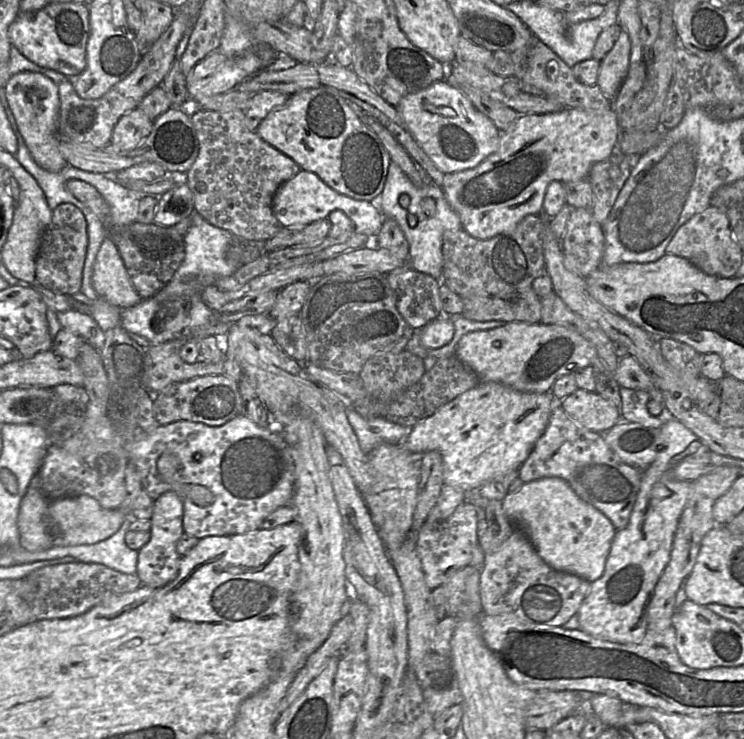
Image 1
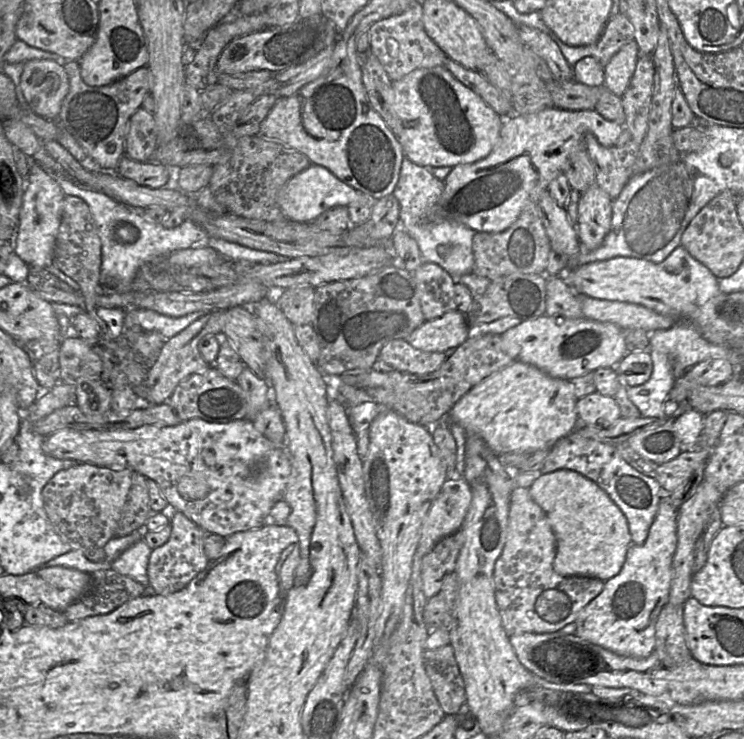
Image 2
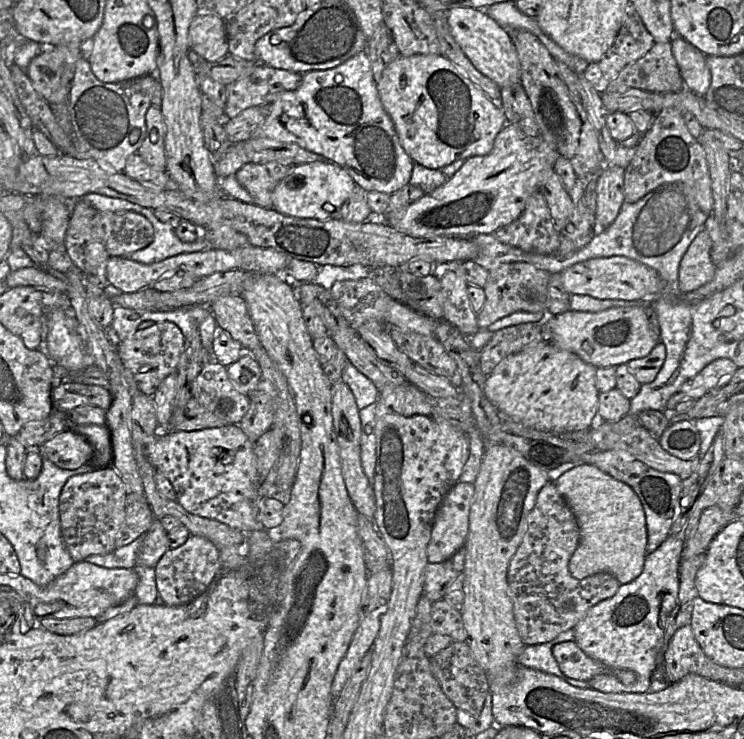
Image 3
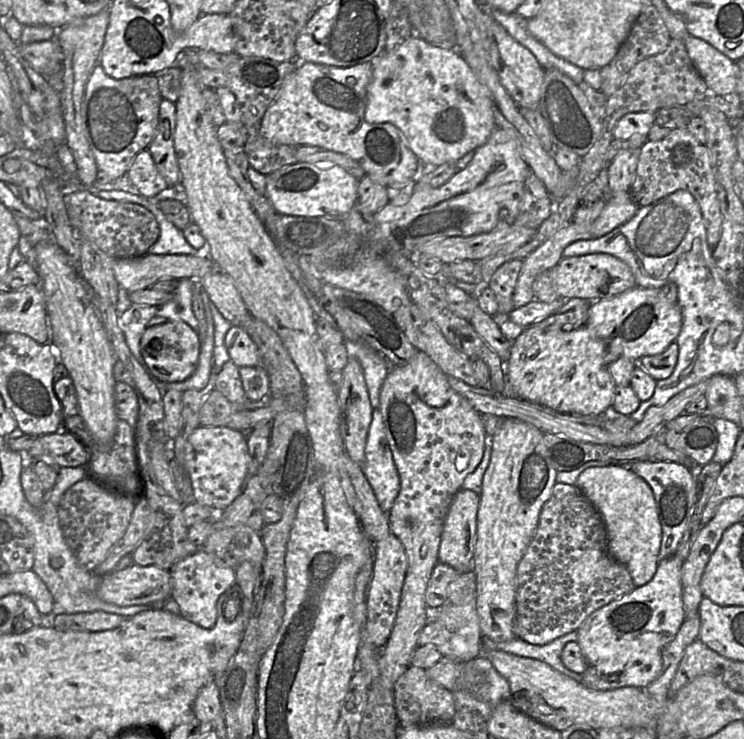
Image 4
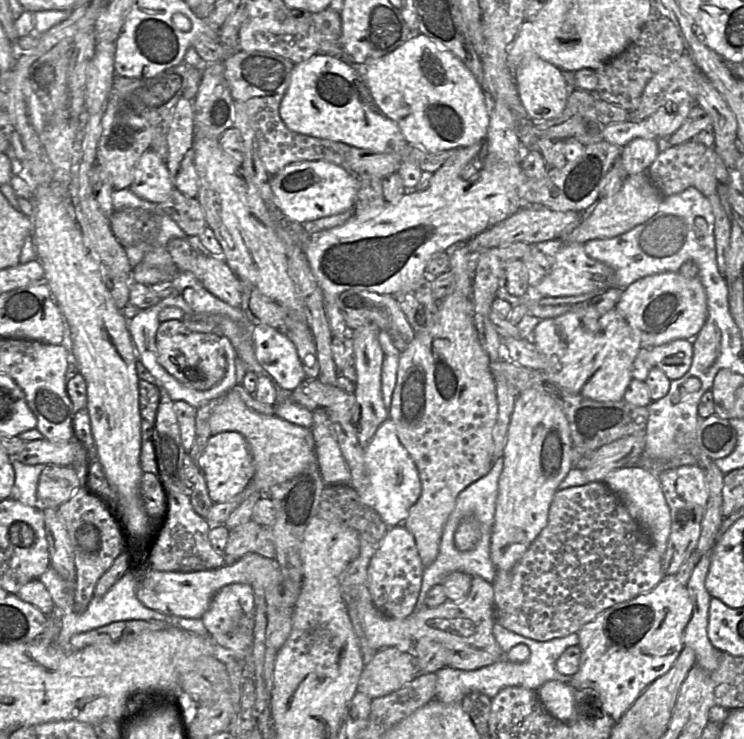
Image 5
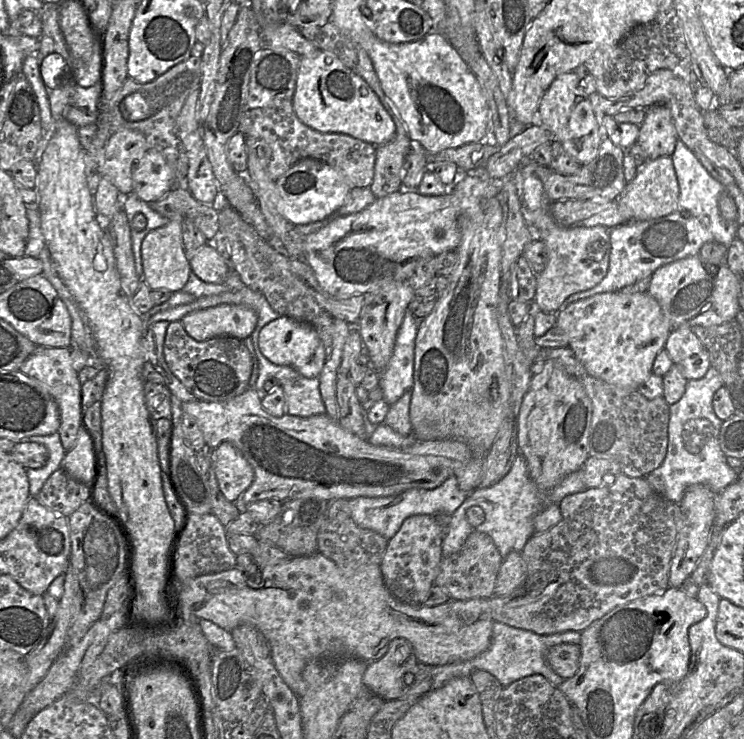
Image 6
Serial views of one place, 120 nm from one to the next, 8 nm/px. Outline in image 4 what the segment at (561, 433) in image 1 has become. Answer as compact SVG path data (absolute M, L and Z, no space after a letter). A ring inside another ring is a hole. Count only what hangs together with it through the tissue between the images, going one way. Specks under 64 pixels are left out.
M635 461L630 470L643 478L650 486L655 499L659 522L662 529L659 561L674 555L688 528L697 500L696 480L698 465L692 470L684 465L663 461Z

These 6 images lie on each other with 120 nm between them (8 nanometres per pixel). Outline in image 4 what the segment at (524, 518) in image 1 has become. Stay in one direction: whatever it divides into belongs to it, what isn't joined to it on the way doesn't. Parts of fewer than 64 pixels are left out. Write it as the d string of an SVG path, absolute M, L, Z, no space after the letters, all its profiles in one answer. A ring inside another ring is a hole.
M608 465L585 469L575 486L601 515L610 555L627 567L636 587L648 583L657 570L662 539L655 499L649 484L630 468Z

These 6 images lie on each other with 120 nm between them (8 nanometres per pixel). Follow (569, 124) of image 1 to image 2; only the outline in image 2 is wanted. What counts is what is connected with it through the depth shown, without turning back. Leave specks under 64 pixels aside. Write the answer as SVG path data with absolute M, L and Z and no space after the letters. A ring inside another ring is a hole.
M552 107L527 115L510 115L505 118L498 142L487 157L452 168L444 180L440 206L450 220L475 232L504 231L517 221L528 206L537 204L550 182L564 173L571 153L581 142L585 142L587 133L593 134L604 147L617 147L617 140L624 130L623 125L603 118L594 110L566 111Z

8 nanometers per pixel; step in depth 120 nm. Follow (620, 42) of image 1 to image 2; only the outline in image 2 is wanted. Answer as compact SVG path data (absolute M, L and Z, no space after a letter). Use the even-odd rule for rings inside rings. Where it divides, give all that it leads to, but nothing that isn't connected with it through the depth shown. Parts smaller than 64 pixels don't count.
M636 41L623 46L603 67L605 76L603 86L614 95L623 96L634 75L639 57L640 52Z

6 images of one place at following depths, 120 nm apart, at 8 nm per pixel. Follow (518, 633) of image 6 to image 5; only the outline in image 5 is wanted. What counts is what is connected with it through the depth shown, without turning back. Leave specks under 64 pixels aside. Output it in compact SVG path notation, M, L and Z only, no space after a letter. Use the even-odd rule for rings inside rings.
M495 622L493 635L504 652L508 652L511 648L519 644L526 645L530 651L529 658L522 663L503 660L476 670L461 670L445 666L436 672L437 685L435 698L445 704L455 704L461 703L469 693L478 691L487 695L490 699L493 699L506 687L516 686L536 691L547 681L558 680L569 683L570 679L572 679L572 676L563 675L558 672L556 660L568 647L579 644L577 632L549 641L536 641L516 634Z

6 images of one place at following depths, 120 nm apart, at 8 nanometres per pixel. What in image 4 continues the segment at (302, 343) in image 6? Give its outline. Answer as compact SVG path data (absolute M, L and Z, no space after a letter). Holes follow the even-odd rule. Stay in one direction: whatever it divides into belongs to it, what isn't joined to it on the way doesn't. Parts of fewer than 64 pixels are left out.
M231 327L225 335L224 343L230 361L236 366L262 367L257 346L244 328Z

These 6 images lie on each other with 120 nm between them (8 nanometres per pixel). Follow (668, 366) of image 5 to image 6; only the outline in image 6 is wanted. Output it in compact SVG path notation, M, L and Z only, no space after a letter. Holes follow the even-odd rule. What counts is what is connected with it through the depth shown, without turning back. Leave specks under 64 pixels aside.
M690 326L673 329L663 350L687 380L704 377L712 367L708 352Z

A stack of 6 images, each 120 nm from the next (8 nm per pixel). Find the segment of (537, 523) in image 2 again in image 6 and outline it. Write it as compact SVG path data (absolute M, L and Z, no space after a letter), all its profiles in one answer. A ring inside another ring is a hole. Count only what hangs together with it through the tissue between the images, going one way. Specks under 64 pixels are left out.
M621 474L611 484L567 495L558 505L561 520L545 532L534 533L520 551L526 564L524 581L511 594L488 599L494 621L540 635L582 632L615 607L670 587L669 565L681 528L681 511L678 503L657 493L645 477Z

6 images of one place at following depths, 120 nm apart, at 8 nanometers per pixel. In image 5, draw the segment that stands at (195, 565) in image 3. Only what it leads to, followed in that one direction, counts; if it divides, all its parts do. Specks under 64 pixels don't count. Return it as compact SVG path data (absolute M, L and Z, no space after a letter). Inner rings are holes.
M233 583L215 594L200 620L219 645L234 652L234 657L245 660L247 665L252 650L254 612L255 598L252 587L248 584Z

